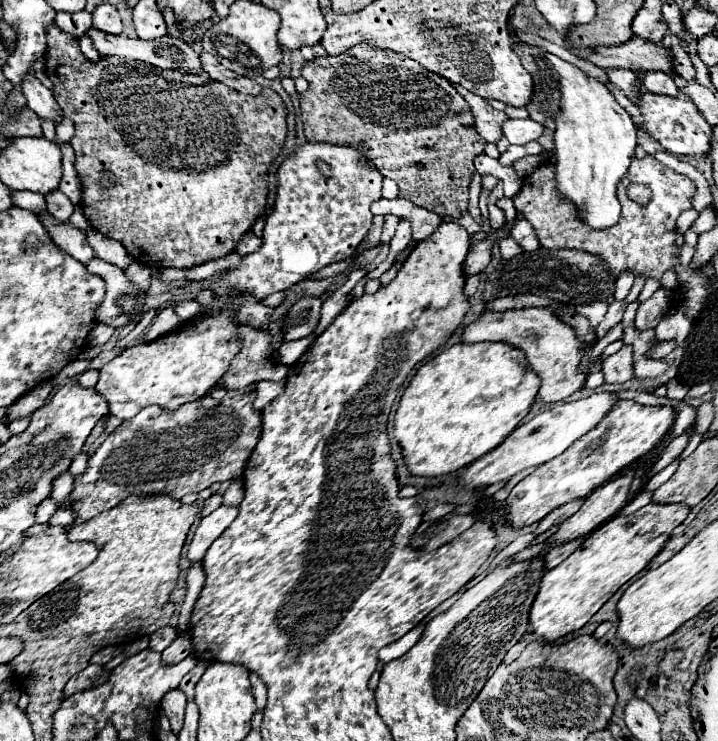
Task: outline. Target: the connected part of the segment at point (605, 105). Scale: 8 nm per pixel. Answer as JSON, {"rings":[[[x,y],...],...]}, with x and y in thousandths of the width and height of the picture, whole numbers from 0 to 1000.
{"rings":[[[759,70],[759,76],[777,99],[781,126],[780,150],[783,150],[783,152],[777,152],[777,158],[774,158],[774,177],[772,177],[772,244],[774,244],[774,255],[777,255],[777,260],[780,260],[786,269],[791,269],[791,271],[802,279],[805,293],[808,293],[819,306],[825,306],[825,309],[847,309],[847,306],[852,306],[852,304],[861,298],[861,293],[864,293],[864,274],[861,274],[861,269],[858,269],[858,250],[861,250],[861,244],[869,239],[869,233],[875,231],[875,223],[877,223],[880,215],[883,215],[883,201],[886,201],[886,171],[883,171],[877,155],[855,136],[855,131],[850,128],[850,123],[847,123],[836,109],[830,109],[830,107],[813,101],[805,90],[788,85],[788,82],[770,73]]]}

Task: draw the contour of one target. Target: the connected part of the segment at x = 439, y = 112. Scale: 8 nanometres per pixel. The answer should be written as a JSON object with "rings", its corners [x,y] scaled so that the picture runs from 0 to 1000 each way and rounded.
{"rings":[[[499,58],[499,61],[493,61],[490,66],[485,66],[476,74],[465,74],[465,77],[454,74],[454,77],[435,80],[432,85],[423,88],[421,104],[432,115],[423,126],[418,126],[418,150],[421,150],[421,166],[423,166],[426,188],[440,190],[440,193],[465,193],[465,196],[490,196],[490,193],[501,193],[504,190],[507,198],[513,201],[515,217],[526,225],[526,231],[535,239],[552,244],[552,250],[557,255],[554,266],[568,269],[577,277],[591,279],[591,282],[596,282],[602,287],[610,287],[613,293],[638,296],[641,290],[649,287],[649,279],[652,279],[652,250],[655,250],[655,242],[660,236],[660,215],[674,204],[674,193],[677,190],[663,179],[663,174],[657,169],[657,152],[652,152],[652,139],[638,128],[638,123],[630,117],[630,112],[624,107],[616,107],[613,101],[599,99],[585,85],[579,85],[579,82],[563,77],[563,74],[554,74],[554,72],[546,72],[546,69],[532,69],[532,66],[518,66],[510,58]]]}

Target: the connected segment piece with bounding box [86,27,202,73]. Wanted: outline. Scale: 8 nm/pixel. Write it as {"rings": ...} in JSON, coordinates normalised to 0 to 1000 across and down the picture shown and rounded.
{"rings":[[[125,36],[120,42],[120,47],[128,53],[128,61],[131,66],[142,74],[142,77],[153,77],[153,74],[162,74],[162,77],[170,77],[170,80],[189,80],[189,82],[201,82],[201,85],[209,85],[209,88],[217,88],[217,90],[226,90],[226,93],[259,93],[259,96],[270,96],[270,99],[279,99],[279,80],[276,80],[276,72],[267,69],[253,53],[245,53],[245,50],[220,50],[220,53],[212,53],[212,55],[201,55],[201,53],[178,53],[178,50],[167,50],[167,47],[153,47],[153,45],[145,45],[145,42],[136,42],[131,36]]]}

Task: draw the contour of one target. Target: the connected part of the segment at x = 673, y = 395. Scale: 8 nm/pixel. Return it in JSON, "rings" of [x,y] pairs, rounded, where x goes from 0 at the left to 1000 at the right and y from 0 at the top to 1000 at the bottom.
{"rings":[[[939,510],[933,513],[929,518],[929,532],[928,534],[936,540],[951,540],[961,522],[957,520],[950,520],[944,511]]]}

